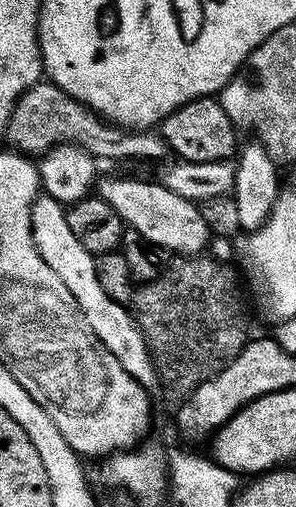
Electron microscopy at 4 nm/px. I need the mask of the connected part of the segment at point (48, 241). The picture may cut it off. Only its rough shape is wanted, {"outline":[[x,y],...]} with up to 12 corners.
{"outline":[[33,201],[34,245],[71,289],[95,337],[142,385],[149,346],[126,304],[95,277],[66,208]]}

